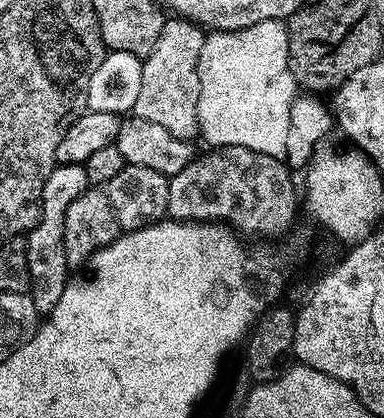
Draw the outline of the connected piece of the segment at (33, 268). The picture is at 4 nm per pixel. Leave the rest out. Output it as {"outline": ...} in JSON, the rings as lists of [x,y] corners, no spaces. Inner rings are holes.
{"outline":[[[58,163],[54,171],[44,181],[42,194],[42,216],[37,225],[25,236],[24,250],[26,252],[26,268],[30,274],[31,299],[39,305],[53,305],[60,301],[60,293],[64,293],[72,269],[66,263],[66,246],[64,245],[64,217],[68,205],[80,197],[91,186],[88,173],[81,163]],[[46,303],[46,304],[45,304]]]}

